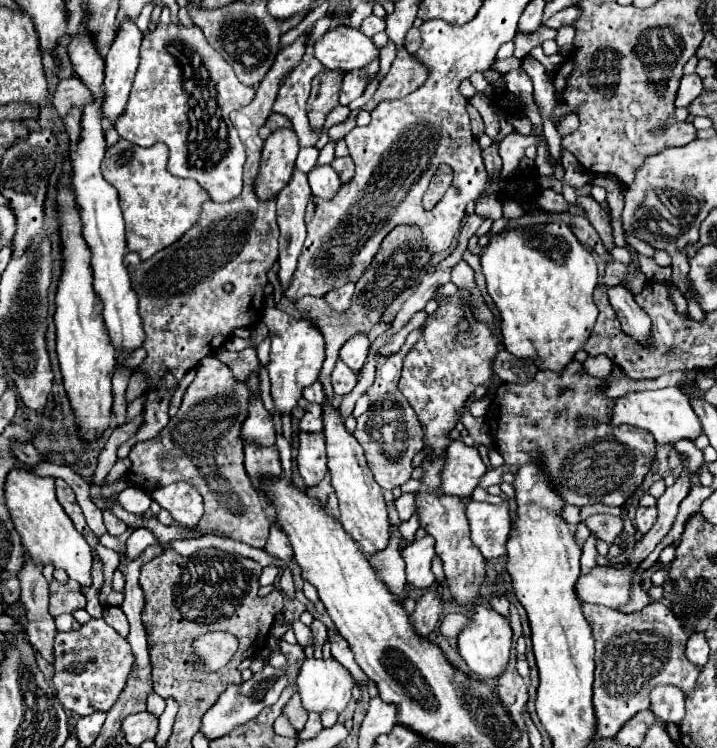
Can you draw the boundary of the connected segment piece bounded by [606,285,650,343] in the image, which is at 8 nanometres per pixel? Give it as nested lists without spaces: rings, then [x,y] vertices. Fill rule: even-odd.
[[[622,285],[606,287],[606,293],[610,299],[610,305],[614,307],[620,319],[624,333],[632,335],[640,343],[646,343],[650,337],[650,317],[636,305],[634,295]]]

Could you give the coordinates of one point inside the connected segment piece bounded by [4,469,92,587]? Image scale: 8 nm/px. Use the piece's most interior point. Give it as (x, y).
(48, 537)

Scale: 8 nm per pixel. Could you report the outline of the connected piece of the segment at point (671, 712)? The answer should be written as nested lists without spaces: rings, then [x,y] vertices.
[[[658,685],[650,693],[652,705],[650,709],[664,723],[678,723],[684,717],[684,693],[674,685]]]

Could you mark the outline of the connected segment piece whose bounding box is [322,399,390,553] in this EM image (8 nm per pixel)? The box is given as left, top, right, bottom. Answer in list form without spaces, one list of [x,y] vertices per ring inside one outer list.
[[[324,401],[324,435],[326,435],[326,449],[328,449],[328,471],[330,471],[330,483],[334,487],[334,493],[340,501],[340,523],[344,531],[358,541],[364,553],[376,553],[382,551],[388,545],[388,513],[386,513],[386,501],[382,497],[380,485],[376,485],[372,471],[366,465],[364,451],[356,437],[346,429],[344,419],[340,415],[340,409],[332,405],[332,401]]]

